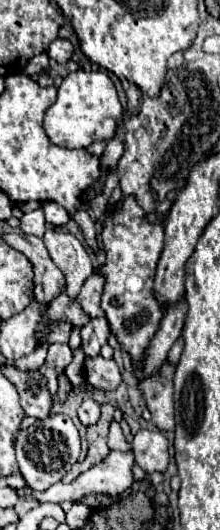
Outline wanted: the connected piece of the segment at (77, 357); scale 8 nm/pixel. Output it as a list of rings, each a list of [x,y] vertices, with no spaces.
[[[79,349],[79,351],[75,351],[75,355],[73,355],[71,365],[65,369],[65,375],[69,377],[71,385],[75,385],[75,387],[85,383],[85,375],[83,375],[83,363],[85,363],[85,355],[83,355],[83,351]]]

